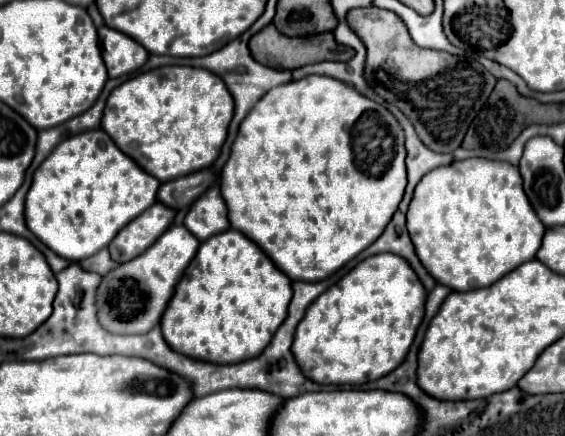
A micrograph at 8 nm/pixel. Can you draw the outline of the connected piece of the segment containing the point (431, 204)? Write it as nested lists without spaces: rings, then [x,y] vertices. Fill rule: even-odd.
[[[490,159],[454,161],[448,167],[438,167],[424,175],[414,189],[406,221],[412,245],[416,245],[416,255],[420,255],[422,265],[440,285],[448,287],[450,291],[472,291],[496,283],[500,277],[504,277],[504,273],[510,273],[524,261],[536,257],[546,231],[522,189],[518,167]]]

